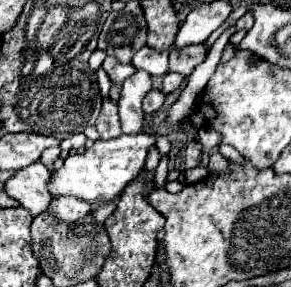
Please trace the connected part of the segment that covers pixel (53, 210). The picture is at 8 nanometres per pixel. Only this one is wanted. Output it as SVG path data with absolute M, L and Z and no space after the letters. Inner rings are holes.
M57 198L49 204L49 210L45 210L57 218L57 222L77 222L85 214L91 212L91 206L79 198Z

